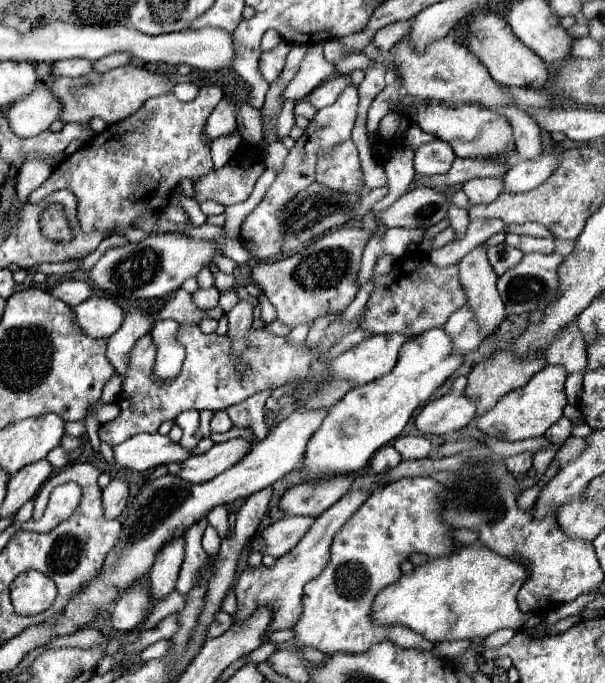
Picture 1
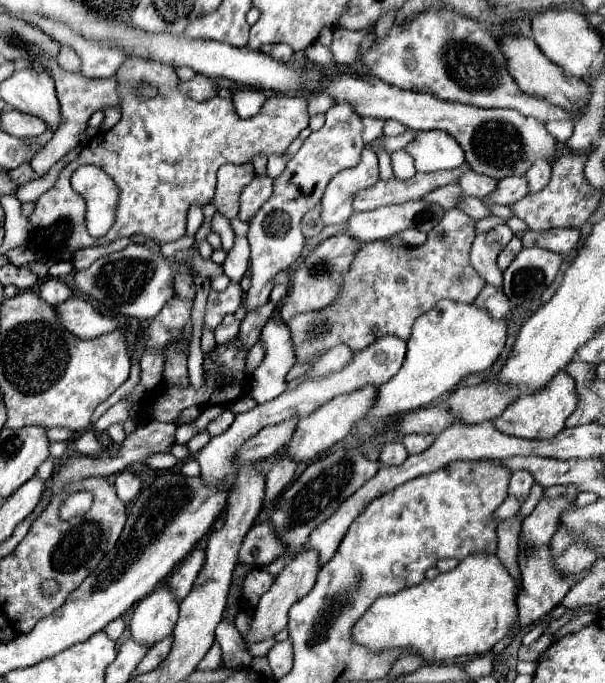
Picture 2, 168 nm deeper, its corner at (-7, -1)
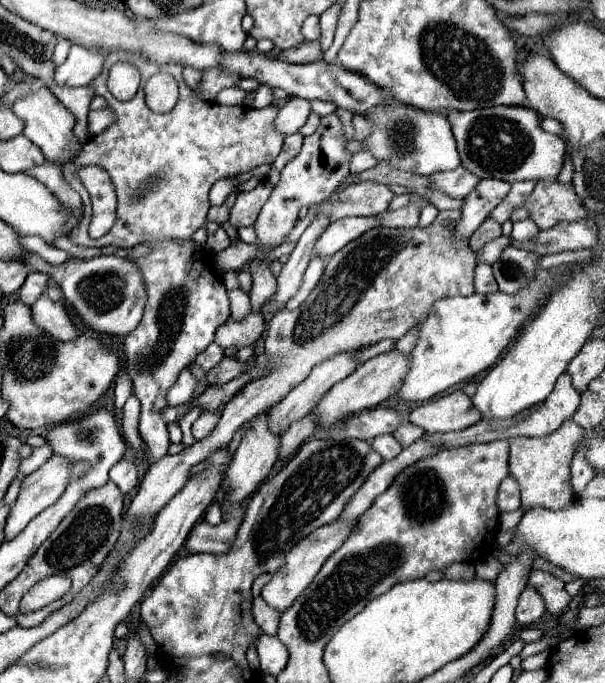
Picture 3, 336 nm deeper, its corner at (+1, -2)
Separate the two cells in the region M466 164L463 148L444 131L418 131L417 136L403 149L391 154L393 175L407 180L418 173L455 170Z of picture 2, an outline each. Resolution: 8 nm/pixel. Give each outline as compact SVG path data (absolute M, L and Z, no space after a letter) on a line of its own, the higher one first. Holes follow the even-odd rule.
M418 131L404 148L411 154L418 173L455 170L466 164L463 148L444 131Z
M405 148L398 149L391 154L391 165L394 177L399 180L413 178L418 172L411 154L408 154Z

